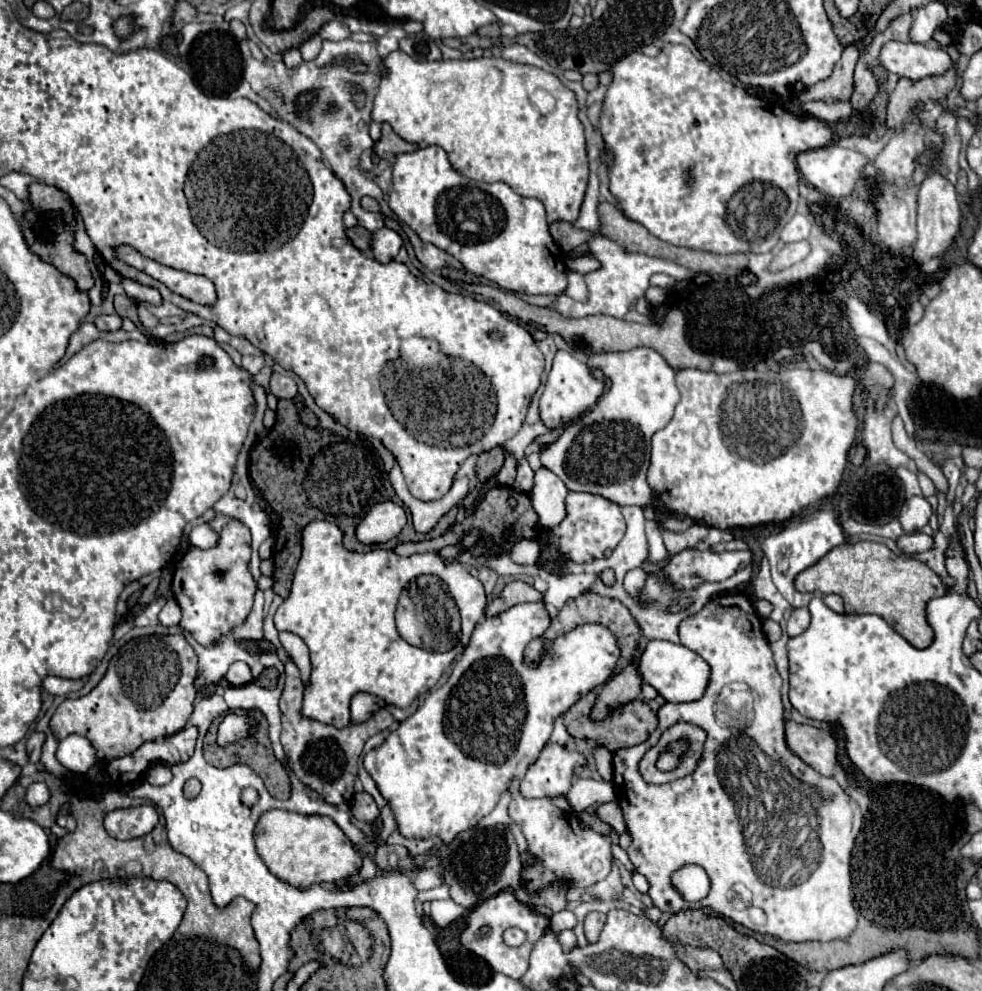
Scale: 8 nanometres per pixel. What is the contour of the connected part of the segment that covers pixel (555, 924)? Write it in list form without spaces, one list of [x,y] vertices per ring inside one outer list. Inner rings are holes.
[[[561,910],[561,912],[553,914],[553,918],[551,918],[551,928],[553,928],[555,932],[561,932],[563,928],[573,928],[575,922],[577,922],[577,920],[575,920],[573,912],[569,912],[569,910]]]

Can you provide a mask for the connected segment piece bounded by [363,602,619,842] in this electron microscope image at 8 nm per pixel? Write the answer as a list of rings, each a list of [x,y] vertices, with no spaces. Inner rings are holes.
[[[543,602],[515,604],[515,606],[511,606],[509,610],[497,614],[497,616],[489,616],[489,618],[485,618],[483,622],[479,622],[479,626],[475,626],[475,632],[473,632],[473,636],[471,636],[471,642],[469,642],[467,648],[463,650],[459,662],[455,664],[455,668],[453,668],[453,672],[451,672],[451,676],[449,676],[449,680],[447,680],[441,688],[431,690],[429,696],[425,698],[425,702],[423,702],[407,720],[403,720],[403,722],[399,724],[399,728],[393,730],[393,732],[383,740],[381,746],[377,746],[377,748],[373,748],[373,750],[369,750],[369,752],[365,754],[365,760],[363,760],[365,770],[367,770],[369,776],[375,780],[379,792],[381,792],[383,798],[389,802],[391,810],[395,812],[397,826],[399,826],[399,832],[401,832],[403,836],[407,836],[407,838],[439,836],[443,842],[451,842],[461,830],[467,830],[467,828],[475,826],[485,814],[489,814],[489,812],[495,808],[495,804],[499,802],[499,796],[503,794],[503,790],[507,790],[509,782],[511,782],[513,778],[521,778],[521,776],[523,776],[523,770],[527,770],[527,768],[533,764],[533,760],[539,756],[539,752],[543,750],[543,746],[547,744],[547,740],[549,740],[549,736],[551,736],[551,732],[553,732],[555,718],[561,716],[563,712],[567,712],[581,696],[585,696],[589,690],[593,690],[595,686],[603,684],[603,682],[611,676],[615,664],[617,664],[617,660],[619,660],[619,648],[617,648],[617,640],[615,640],[613,632],[607,630],[605,626],[599,626],[599,624],[577,626],[575,630],[571,630],[571,632],[567,632],[567,634],[555,638],[553,644],[551,644],[551,650],[545,654],[543,662],[541,662],[539,666],[535,666],[535,668],[533,668],[533,666],[527,666],[527,664],[523,662],[523,650],[525,650],[527,642],[529,642],[531,638],[535,638],[535,636],[541,636],[547,628],[549,628],[549,614],[547,614],[547,608],[545,608]],[[503,660],[507,660],[507,662],[513,666],[513,670],[517,672],[517,676],[519,676],[519,680],[521,680],[523,704],[525,704],[525,722],[523,722],[523,728],[521,728],[521,702],[509,702],[509,688],[505,688],[505,680],[503,680]]]

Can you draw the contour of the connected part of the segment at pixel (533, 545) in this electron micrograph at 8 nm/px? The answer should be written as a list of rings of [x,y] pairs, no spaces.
[[[519,540],[515,546],[509,550],[509,558],[515,564],[535,564],[539,558],[539,546],[535,540]]]

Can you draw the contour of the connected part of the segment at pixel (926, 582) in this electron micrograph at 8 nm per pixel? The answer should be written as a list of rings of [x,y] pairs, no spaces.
[[[845,542],[829,550],[815,566],[795,576],[799,592],[839,594],[845,602],[847,614],[877,614],[885,622],[895,622],[893,630],[899,632],[915,648],[925,648],[933,640],[933,630],[925,618],[925,606],[931,598],[945,594],[939,576],[919,560],[901,560],[887,546],[877,542]]]

